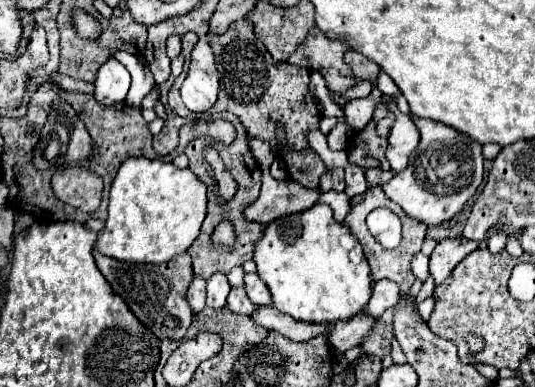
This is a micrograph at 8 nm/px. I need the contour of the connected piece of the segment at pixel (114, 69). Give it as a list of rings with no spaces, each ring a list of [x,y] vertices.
[[[109,58],[97,74],[95,80],[95,98],[97,102],[109,106],[123,102],[131,86],[131,74],[129,70],[115,58]]]

